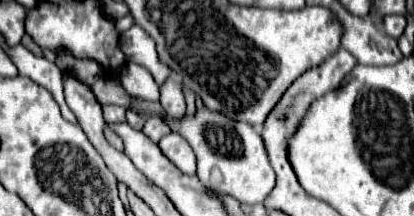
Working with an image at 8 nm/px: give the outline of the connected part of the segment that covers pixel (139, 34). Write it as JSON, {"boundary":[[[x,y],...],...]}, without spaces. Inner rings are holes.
{"boundary":[[[133,25],[125,33],[121,33],[119,43],[121,43],[121,51],[125,59],[145,67],[153,75],[157,85],[161,85],[171,75],[171,71],[165,69],[165,65],[161,65],[161,61],[157,59],[153,39],[139,25]]]}

